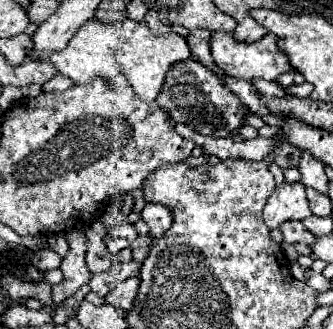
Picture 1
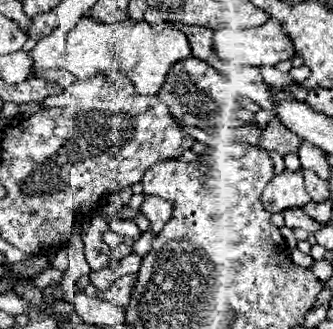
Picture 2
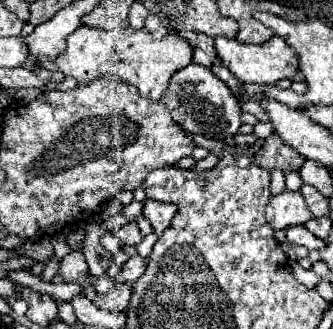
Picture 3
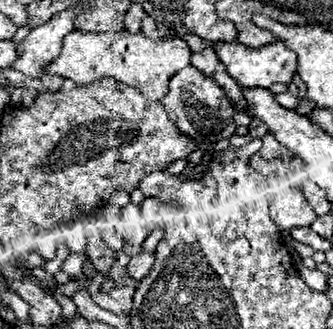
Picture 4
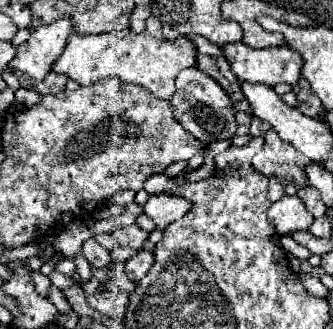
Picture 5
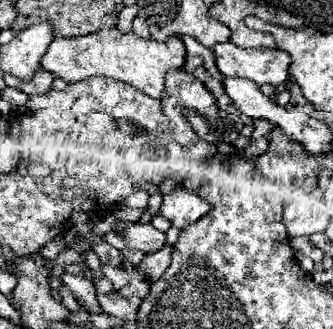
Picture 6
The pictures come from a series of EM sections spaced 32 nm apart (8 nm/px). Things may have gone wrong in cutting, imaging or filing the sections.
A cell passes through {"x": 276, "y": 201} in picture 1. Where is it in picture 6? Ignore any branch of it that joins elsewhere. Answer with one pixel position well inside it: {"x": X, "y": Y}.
{"x": 303, "y": 218}

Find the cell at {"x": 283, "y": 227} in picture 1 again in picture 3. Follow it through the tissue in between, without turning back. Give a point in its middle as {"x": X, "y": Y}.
{"x": 299, "y": 235}

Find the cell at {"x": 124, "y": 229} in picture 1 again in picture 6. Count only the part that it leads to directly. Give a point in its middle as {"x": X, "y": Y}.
{"x": 145, "y": 239}

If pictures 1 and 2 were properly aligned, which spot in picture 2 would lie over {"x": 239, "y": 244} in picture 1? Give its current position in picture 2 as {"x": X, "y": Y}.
{"x": 235, "y": 228}

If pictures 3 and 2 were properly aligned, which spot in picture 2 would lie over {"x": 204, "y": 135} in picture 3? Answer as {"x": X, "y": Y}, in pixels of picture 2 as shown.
{"x": 204, "y": 130}

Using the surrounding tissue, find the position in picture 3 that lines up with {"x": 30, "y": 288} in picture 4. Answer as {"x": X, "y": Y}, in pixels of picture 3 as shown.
{"x": 26, "y": 289}

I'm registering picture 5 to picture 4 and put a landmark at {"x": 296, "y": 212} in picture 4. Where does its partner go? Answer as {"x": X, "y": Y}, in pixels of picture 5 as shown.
{"x": 292, "y": 213}

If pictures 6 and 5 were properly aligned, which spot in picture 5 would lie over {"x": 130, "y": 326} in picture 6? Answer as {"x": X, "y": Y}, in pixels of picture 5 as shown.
{"x": 116, "y": 324}

